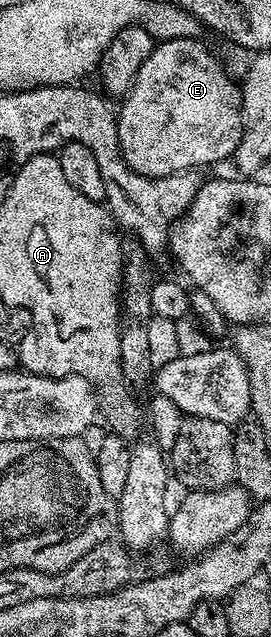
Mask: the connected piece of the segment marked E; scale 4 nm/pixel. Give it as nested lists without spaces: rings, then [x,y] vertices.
[[[170,38],[161,40],[154,45],[153,51],[147,56],[147,60],[143,60],[143,68],[139,68],[139,72],[135,76],[133,86],[128,94],[125,95],[119,106],[117,114],[117,127],[119,128],[119,144],[121,145],[121,155],[125,158],[130,170],[134,170],[136,174],[142,174],[148,178],[162,178],[168,174],[178,174],[180,170],[192,170],[194,168],[202,168],[201,166],[209,166],[212,162],[221,162],[232,159],[233,153],[237,151],[237,145],[241,139],[243,132],[243,120],[241,119],[241,87],[235,81],[229,79],[227,71],[221,67],[221,62],[213,54],[204,54],[201,51],[200,41],[197,38]]]

